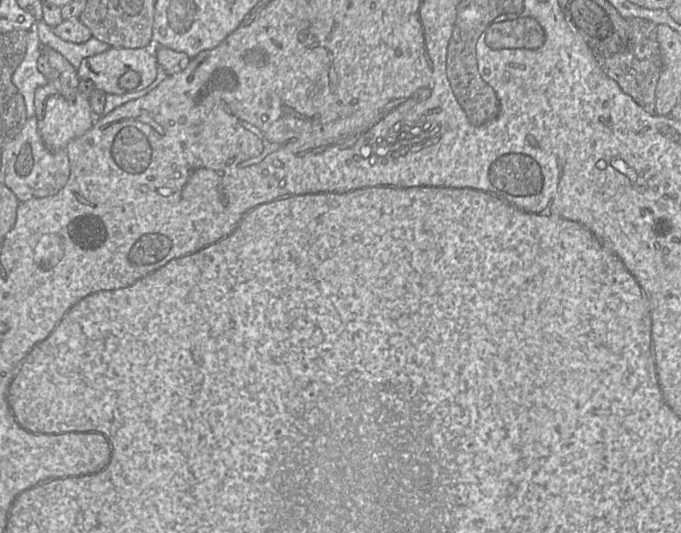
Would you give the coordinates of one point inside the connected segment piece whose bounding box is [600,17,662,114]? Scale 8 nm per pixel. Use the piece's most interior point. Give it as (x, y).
(636, 69)

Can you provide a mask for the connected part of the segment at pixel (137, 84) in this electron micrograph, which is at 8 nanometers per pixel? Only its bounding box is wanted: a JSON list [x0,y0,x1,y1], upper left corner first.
[77,45,158,95]

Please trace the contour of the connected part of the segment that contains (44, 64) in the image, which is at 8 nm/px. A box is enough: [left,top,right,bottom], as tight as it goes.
[35,53,96,151]

